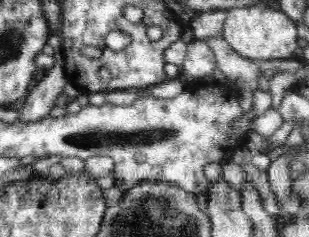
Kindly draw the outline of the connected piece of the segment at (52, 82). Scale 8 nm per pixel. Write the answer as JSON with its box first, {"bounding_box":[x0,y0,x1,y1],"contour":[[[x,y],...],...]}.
{"bounding_box":[19,63,67,123],"contour":[[[56,63],[56,67],[51,65],[44,77],[27,92],[26,103],[19,110],[20,122],[31,123],[49,117],[67,83],[62,63]]]}

